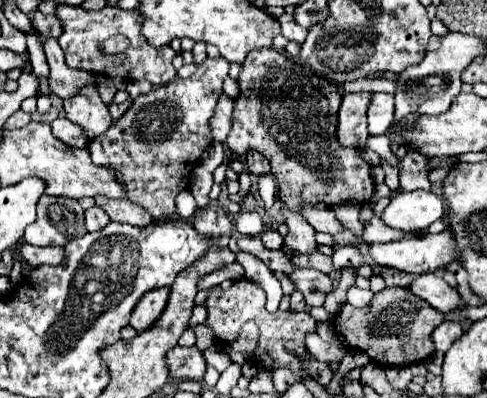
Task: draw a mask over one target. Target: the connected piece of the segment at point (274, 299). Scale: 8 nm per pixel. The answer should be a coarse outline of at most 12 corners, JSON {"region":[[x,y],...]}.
{"region":[[236,253],[245,279],[267,293],[267,311],[275,313],[281,301],[281,283],[263,261]]}

